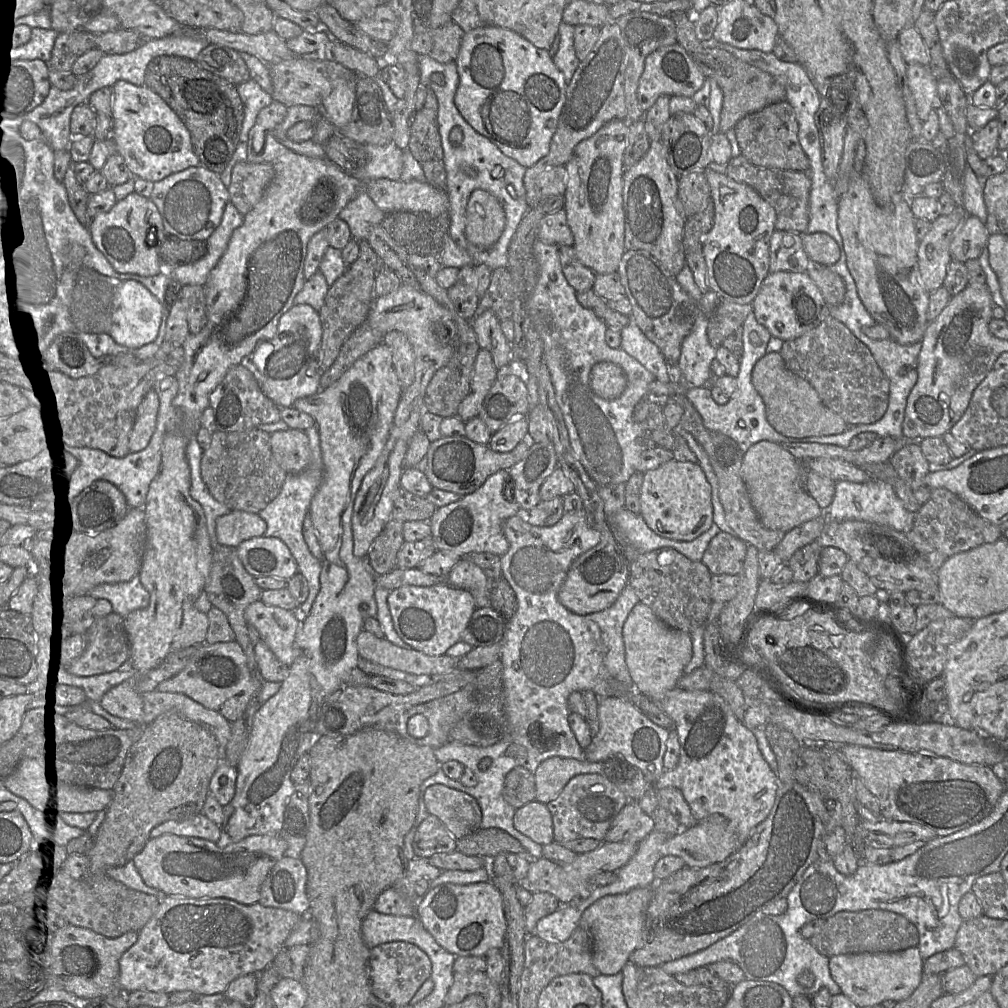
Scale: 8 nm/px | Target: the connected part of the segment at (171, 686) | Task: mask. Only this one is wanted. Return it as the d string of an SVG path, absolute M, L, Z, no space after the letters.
M232 641L200 645L186 667L161 682L156 689L184 694L205 708L219 712L233 723L241 718L249 703L258 697L263 682L252 675L243 649L238 642Z

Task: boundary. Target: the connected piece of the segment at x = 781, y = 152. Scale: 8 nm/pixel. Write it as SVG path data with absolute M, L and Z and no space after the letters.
M780 101L748 114L733 128L738 153L755 166L808 172L809 159L798 139L798 123L792 106Z

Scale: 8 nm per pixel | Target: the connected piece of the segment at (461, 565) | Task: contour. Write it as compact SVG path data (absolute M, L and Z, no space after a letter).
M462 557L448 573L446 581L453 587L467 590L474 598L477 608L490 607L490 579L468 557Z

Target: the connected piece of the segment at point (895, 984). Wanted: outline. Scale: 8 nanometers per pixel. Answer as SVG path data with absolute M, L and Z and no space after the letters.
M918 947L891 953L840 954L829 958L829 971L841 993L859 1007L879 1005L883 1001L900 1002L908 998L923 977L924 960Z

